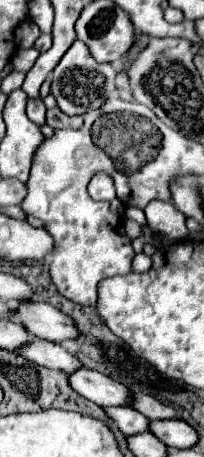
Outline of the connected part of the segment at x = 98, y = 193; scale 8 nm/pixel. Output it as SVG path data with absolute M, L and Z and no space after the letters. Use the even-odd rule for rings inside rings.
M95 174L89 182L89 196L93 200L107 200L111 202L115 198L115 186L113 180L107 174Z

